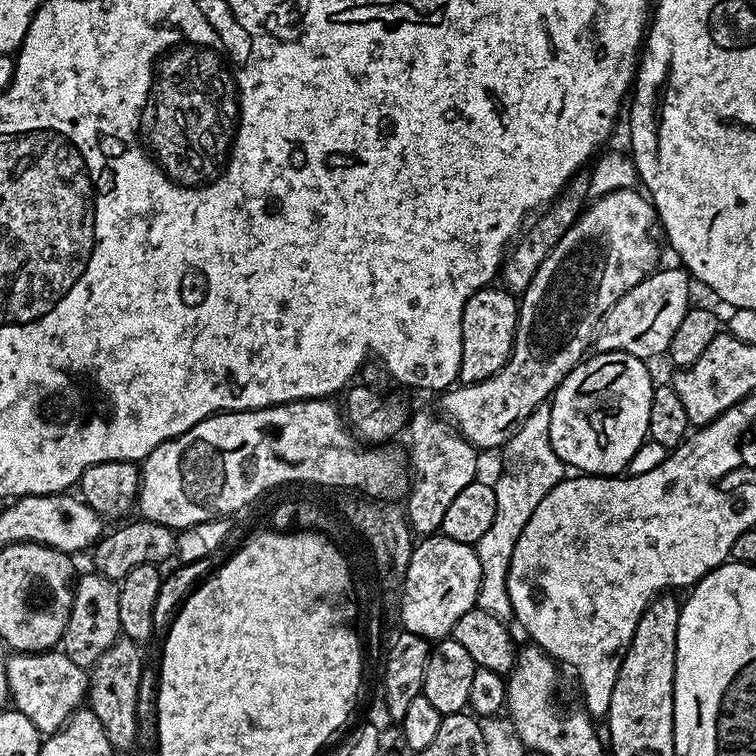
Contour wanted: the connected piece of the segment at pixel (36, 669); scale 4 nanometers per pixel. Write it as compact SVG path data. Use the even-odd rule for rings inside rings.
M62 650L9 655L6 676L11 707L26 714L26 718L30 718L30 722L34 722L42 734L60 731L85 703L88 695L89 673L74 666L74 662L70 662Z

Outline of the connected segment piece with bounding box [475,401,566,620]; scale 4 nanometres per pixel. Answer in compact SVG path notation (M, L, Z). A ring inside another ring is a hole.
M544 401L529 414L513 432L505 444L504 454L512 460L506 472L495 482L496 514L490 530L479 540L475 549L479 554L483 579L480 580L477 607L498 618L508 620L513 617L508 594L508 572L514 546L525 529L530 515L538 508L546 494L560 484L566 476L566 466L554 454L550 442L550 410L552 405Z

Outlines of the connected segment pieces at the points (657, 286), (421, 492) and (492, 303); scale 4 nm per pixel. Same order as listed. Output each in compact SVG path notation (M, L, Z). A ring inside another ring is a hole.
M683 267L664 268L661 272L653 271L642 282L638 282L638 286L634 286L630 290L626 290L626 294L622 294L622 298L618 298L618 302L614 302L614 306L610 306L610 310L600 320L600 325L596 327L594 337L594 348L596 352L629 352L639 358L639 360L647 361L648 356L663 357L670 346L670 338L674 338L678 326L682 323L682 318L688 313L690 301L688 295L694 289L693 281L690 279L687 271Z
M426 410L418 411L411 418L408 440L409 487L404 500L406 519L417 535L435 535L455 495L478 478L480 454L452 424L446 420L440 422Z
M500 286L479 288L466 302L462 310L462 362L458 373L461 385L477 384L502 370L512 353L517 311L517 297Z

